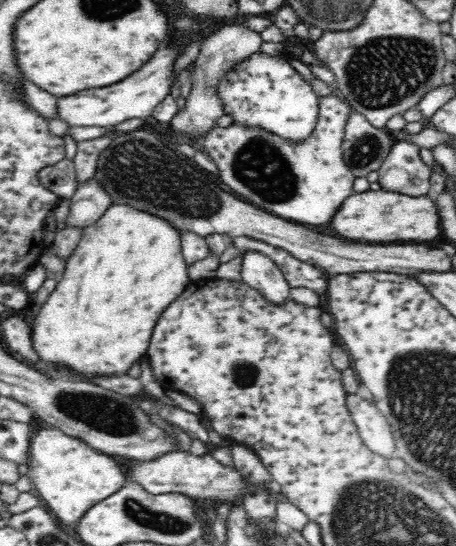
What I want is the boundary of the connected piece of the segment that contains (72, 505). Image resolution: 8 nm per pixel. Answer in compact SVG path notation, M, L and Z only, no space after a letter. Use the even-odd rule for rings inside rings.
M45 426L31 439L29 467L28 477L41 496L39 499L45 502L48 510L56 512L61 526L79 522L93 504L121 490L127 481L121 460L95 450L87 442L59 429Z

